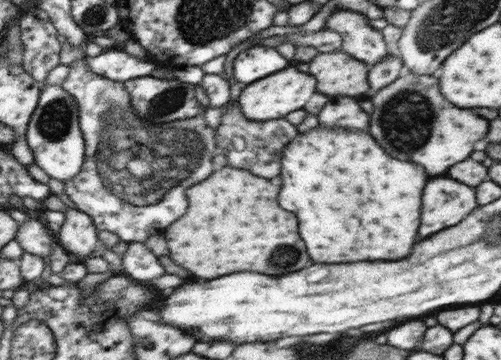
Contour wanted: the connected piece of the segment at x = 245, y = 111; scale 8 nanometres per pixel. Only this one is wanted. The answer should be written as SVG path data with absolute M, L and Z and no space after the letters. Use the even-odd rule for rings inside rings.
M291 67L283 69L283 73L275 73L275 77L263 77L241 89L237 105L243 117L249 121L269 121L285 117L295 109L301 109L313 95L313 91L315 91L315 79Z

